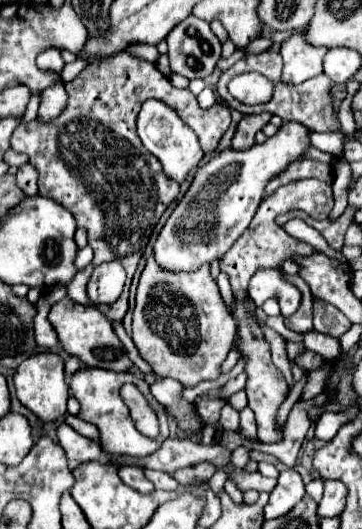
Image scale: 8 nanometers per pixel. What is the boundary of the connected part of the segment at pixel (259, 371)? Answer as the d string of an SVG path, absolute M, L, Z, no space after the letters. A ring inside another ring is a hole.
M237 299L235 317L239 321L239 331L237 331L235 345L241 349L243 355L249 355L249 361L247 361L247 367L245 367L245 373L249 375L249 381L247 381L245 391L247 391L247 397L249 397L249 407L253 409L255 421L257 421L257 427L259 427L259 433L257 433L259 441L263 441L263 443L279 443L283 439L283 429L277 423L277 411L279 411L279 405L289 395L289 385L287 385L285 377L279 373L279 369L271 363L269 343L265 343L259 325L255 321L247 319L247 311L245 311L247 307L255 309L253 303L245 303L243 299Z

